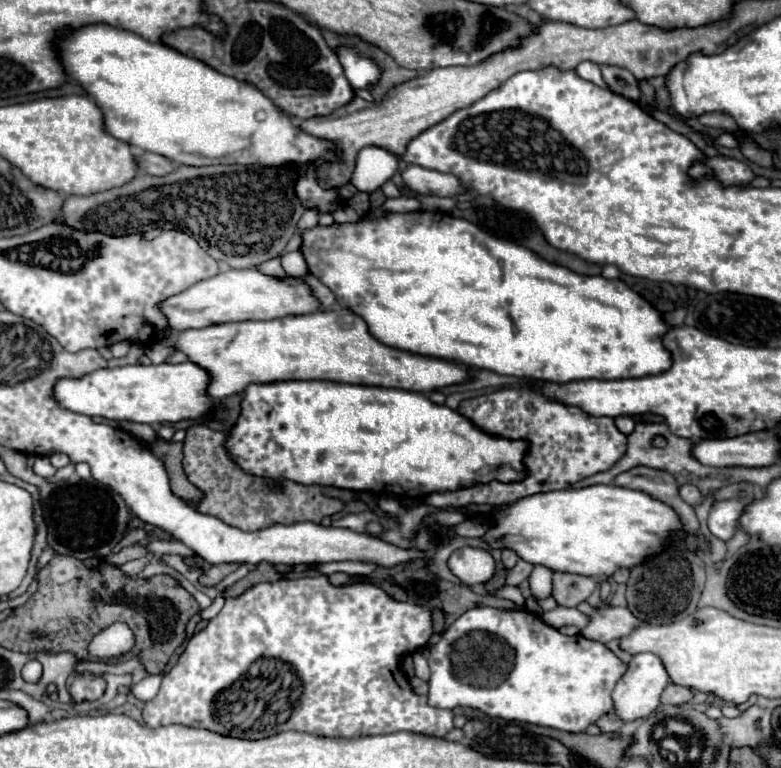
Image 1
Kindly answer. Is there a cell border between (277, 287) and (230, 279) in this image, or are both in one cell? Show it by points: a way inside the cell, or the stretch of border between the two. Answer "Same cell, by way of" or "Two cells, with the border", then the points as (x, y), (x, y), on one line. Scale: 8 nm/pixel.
Same cell, by way of (254, 281)

